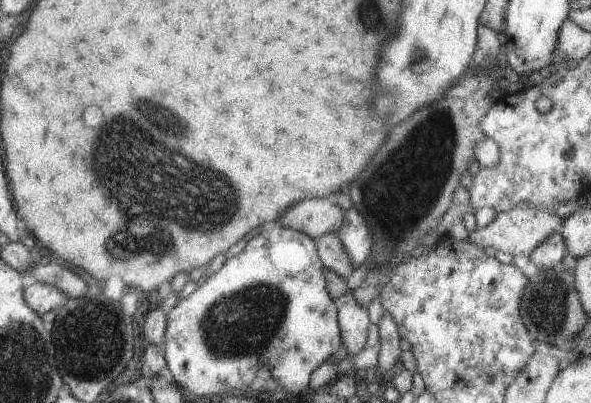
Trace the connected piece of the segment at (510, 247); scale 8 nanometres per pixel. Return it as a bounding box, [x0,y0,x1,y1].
[468,205,564,255]

